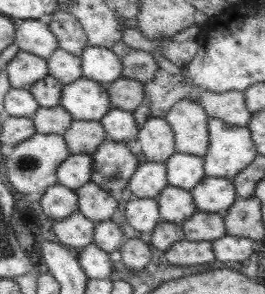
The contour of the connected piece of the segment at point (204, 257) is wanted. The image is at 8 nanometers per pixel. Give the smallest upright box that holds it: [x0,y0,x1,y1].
[165,239,216,265]

